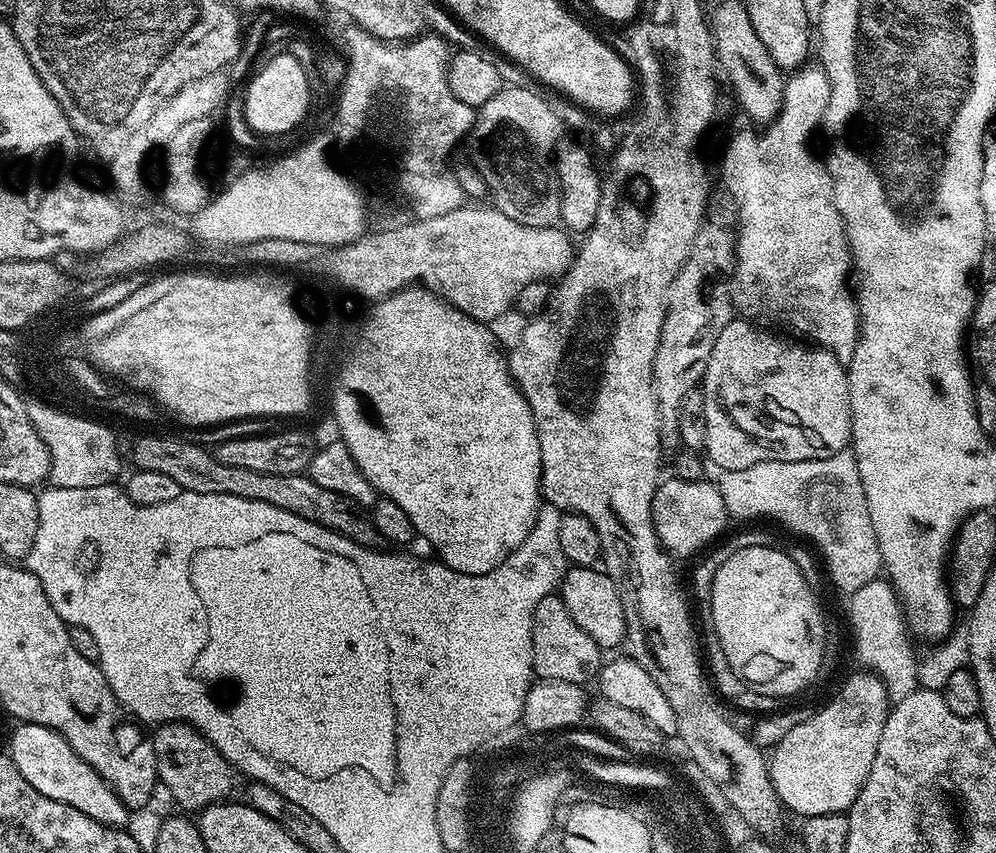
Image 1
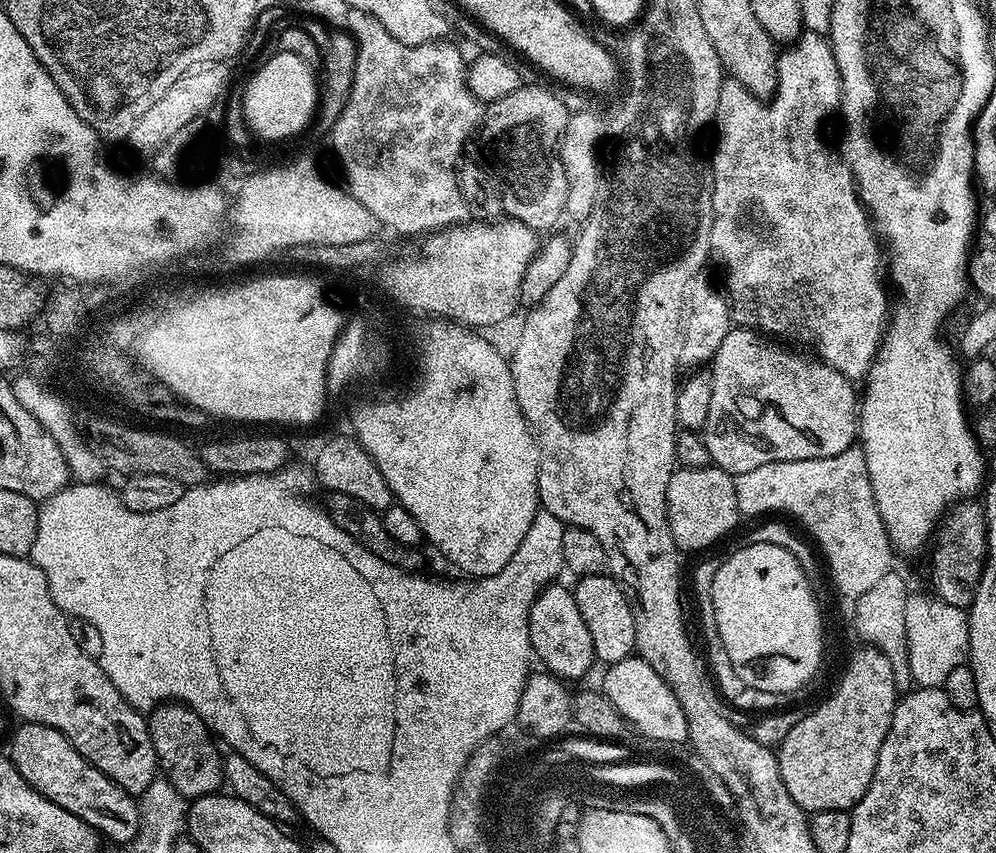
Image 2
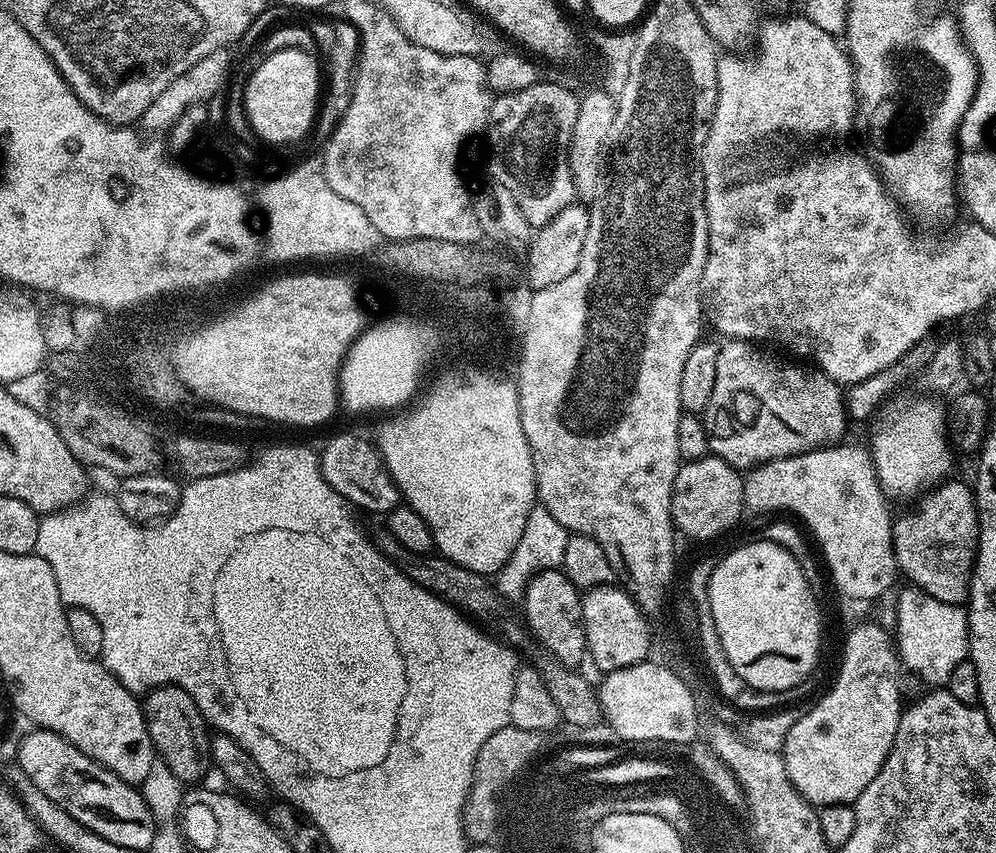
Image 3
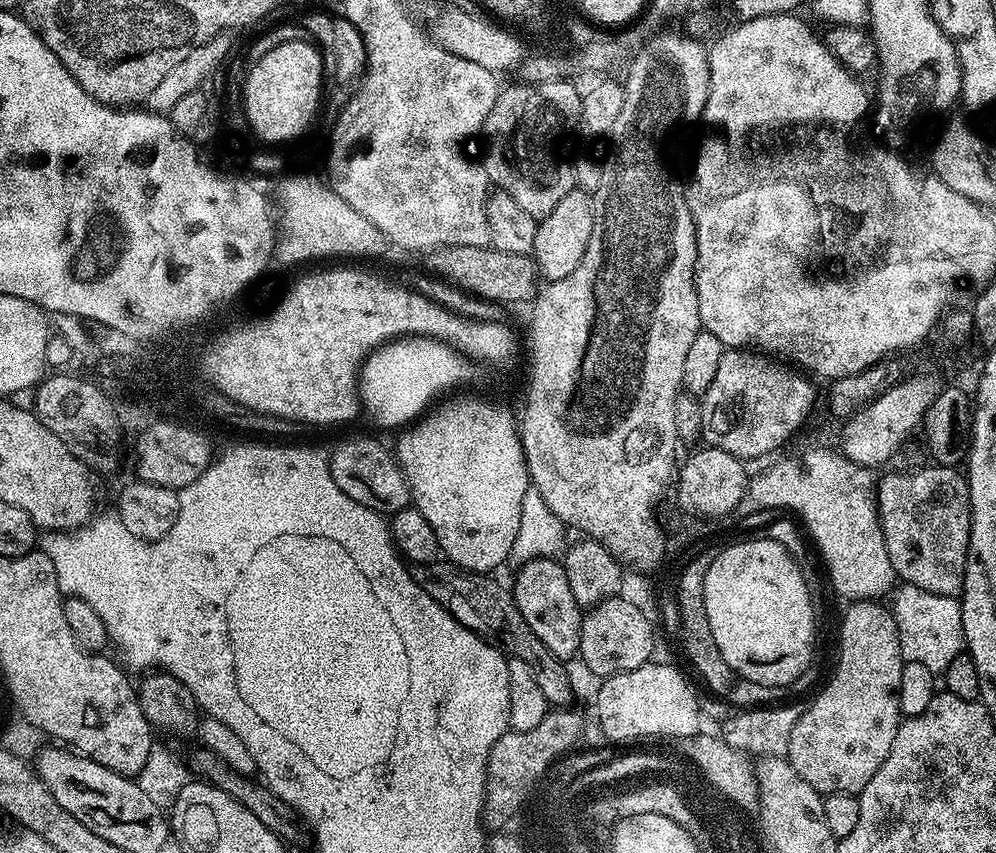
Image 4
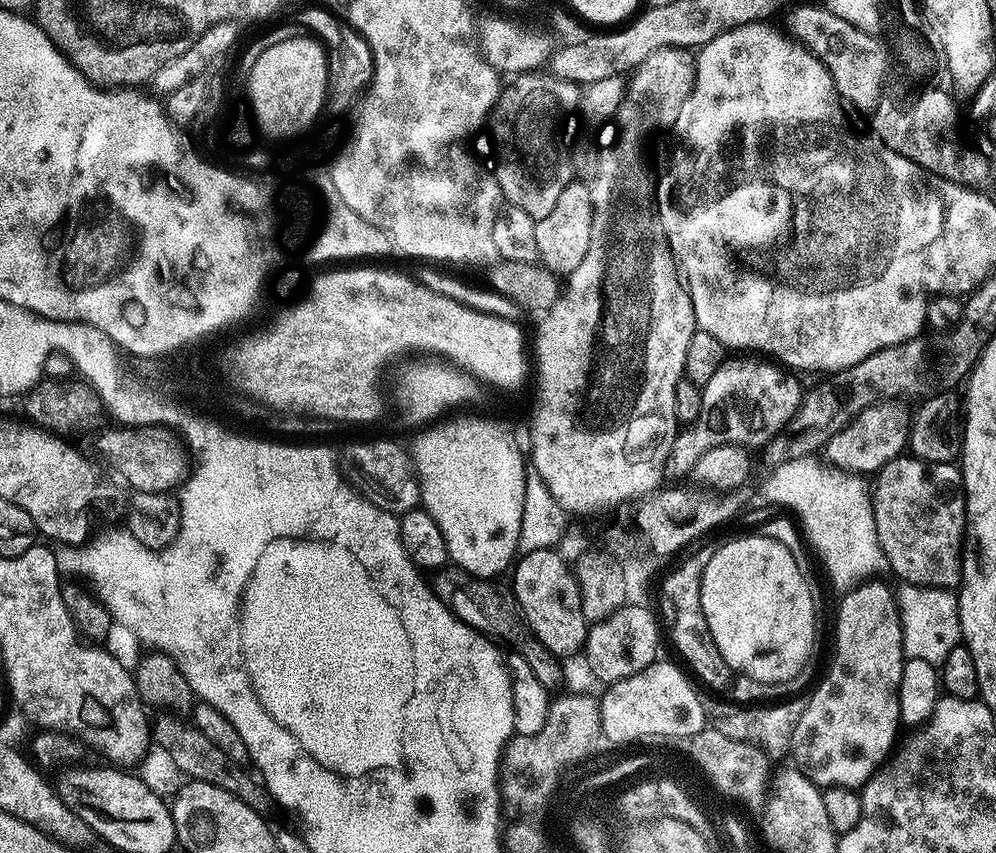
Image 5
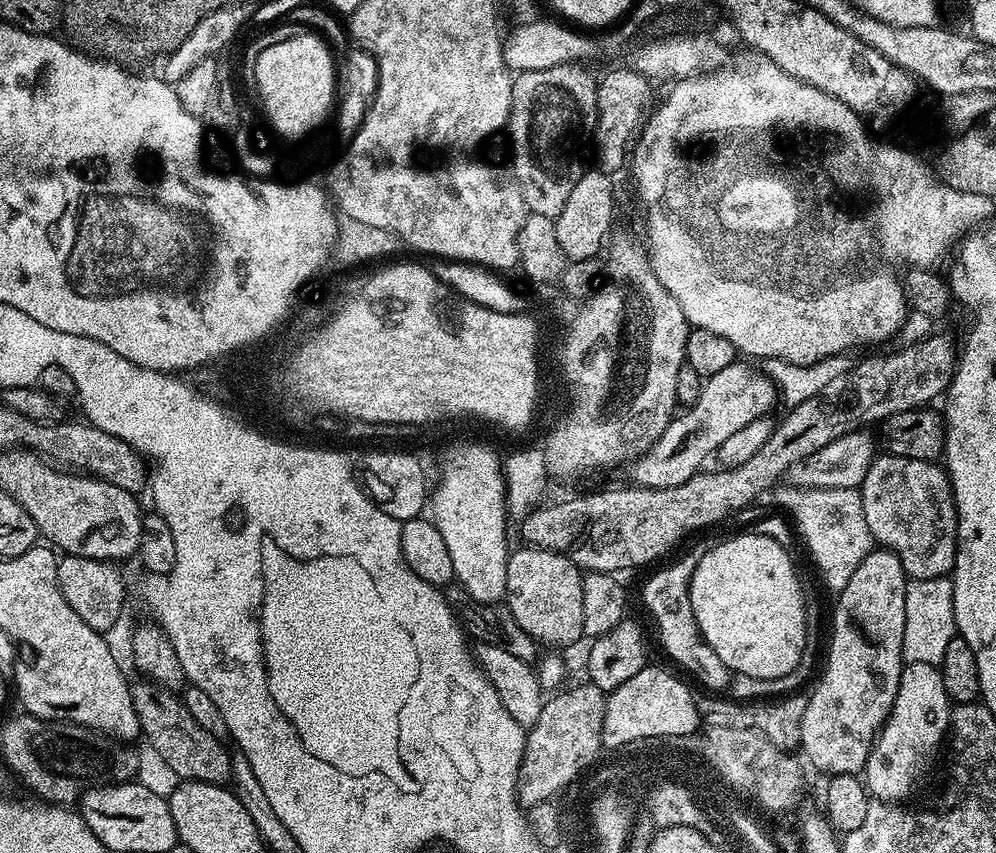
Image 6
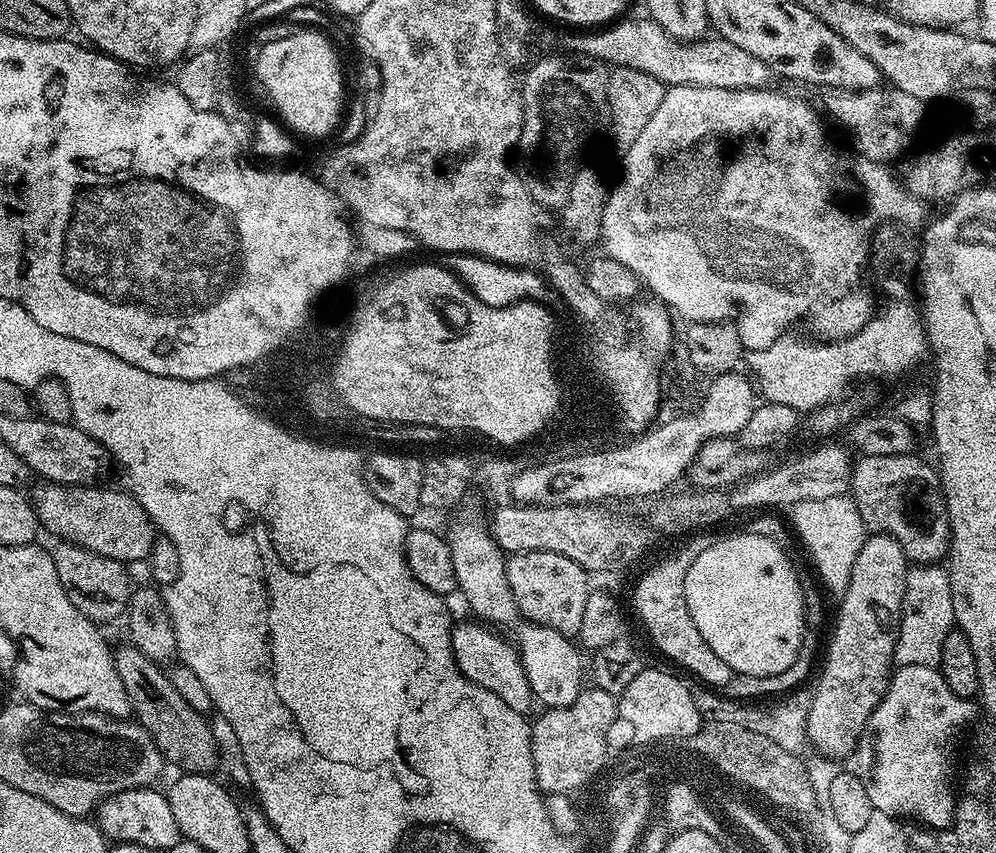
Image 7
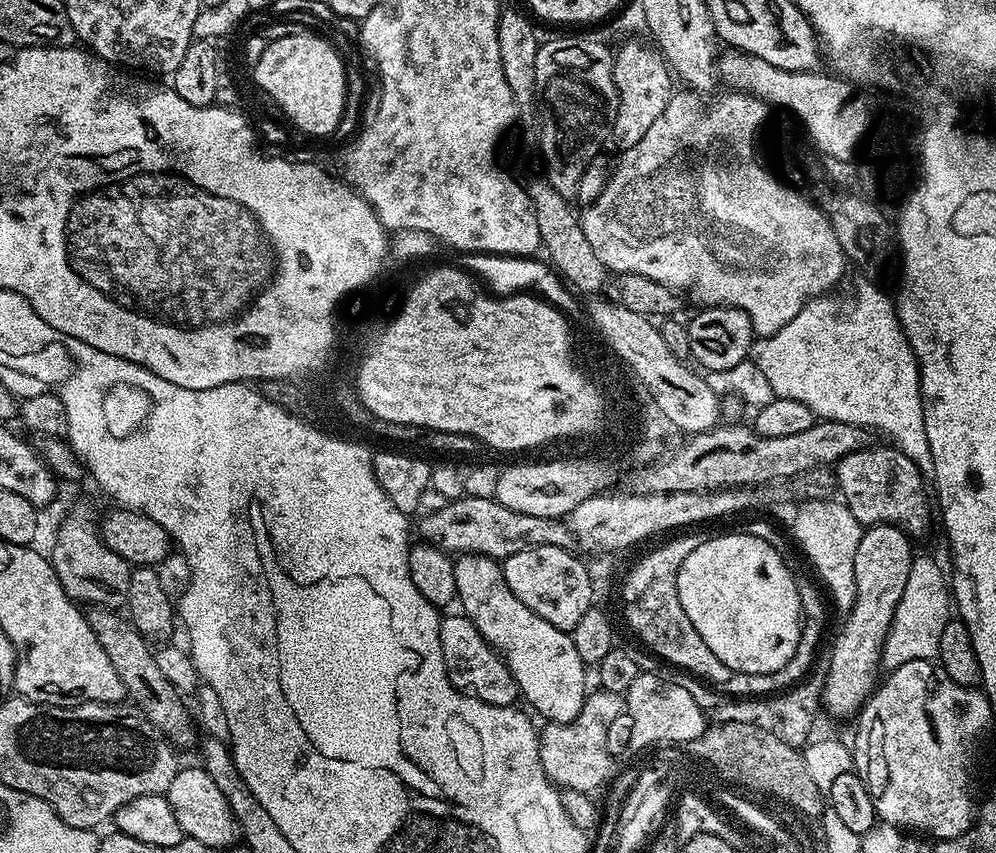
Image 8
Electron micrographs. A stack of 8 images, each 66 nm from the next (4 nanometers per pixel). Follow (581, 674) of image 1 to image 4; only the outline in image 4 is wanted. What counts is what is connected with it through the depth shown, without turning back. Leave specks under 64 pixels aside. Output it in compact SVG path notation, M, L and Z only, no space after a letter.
M537 556L519 565L516 585L510 591L516 599L518 610L522 610L522 618L526 618L526 626L542 638L546 650L561 658L575 657L580 650L580 621L582 609L570 591L570 582L566 579L566 570L559 559L550 556Z

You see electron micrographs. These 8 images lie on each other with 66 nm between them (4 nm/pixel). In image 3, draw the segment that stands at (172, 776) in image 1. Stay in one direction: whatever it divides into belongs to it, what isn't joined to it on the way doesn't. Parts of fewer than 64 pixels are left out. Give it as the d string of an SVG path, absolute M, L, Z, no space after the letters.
M163 684L161 688L154 688L143 697L144 721L146 730L150 734L152 743L163 761L178 779L185 785L192 786L210 772L212 759L212 741L210 739L210 725L198 710L198 702L186 694L176 684Z

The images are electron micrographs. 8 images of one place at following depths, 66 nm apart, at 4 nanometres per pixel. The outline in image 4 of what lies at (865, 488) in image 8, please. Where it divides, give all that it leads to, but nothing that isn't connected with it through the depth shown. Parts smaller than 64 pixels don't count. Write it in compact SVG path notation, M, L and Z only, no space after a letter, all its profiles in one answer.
M931 466L932 468L916 468L913 472L888 472L884 477L879 477L876 485L876 513L880 516L880 529L882 538L886 542L886 554L890 554L890 566L896 572L897 577L904 584L913 584L929 591L930 594L959 597L964 590L964 571L966 570L966 558L968 557L968 543L970 542L970 494L968 482L963 471L952 466Z

